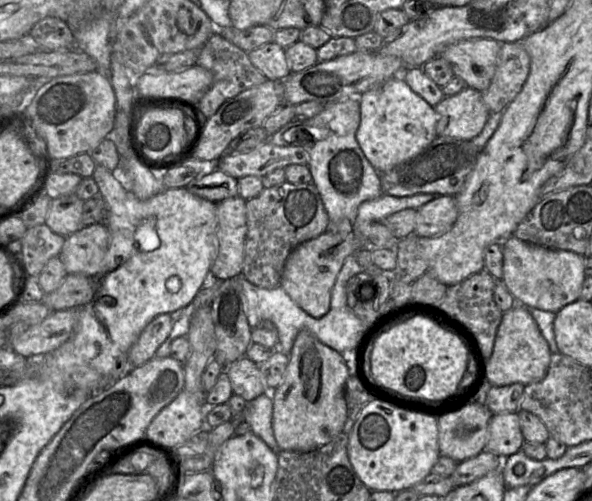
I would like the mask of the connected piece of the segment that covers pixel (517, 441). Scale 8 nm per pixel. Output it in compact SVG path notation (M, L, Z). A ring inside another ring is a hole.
M492 414L487 434L486 451L501 459L517 453L524 444L518 414Z

